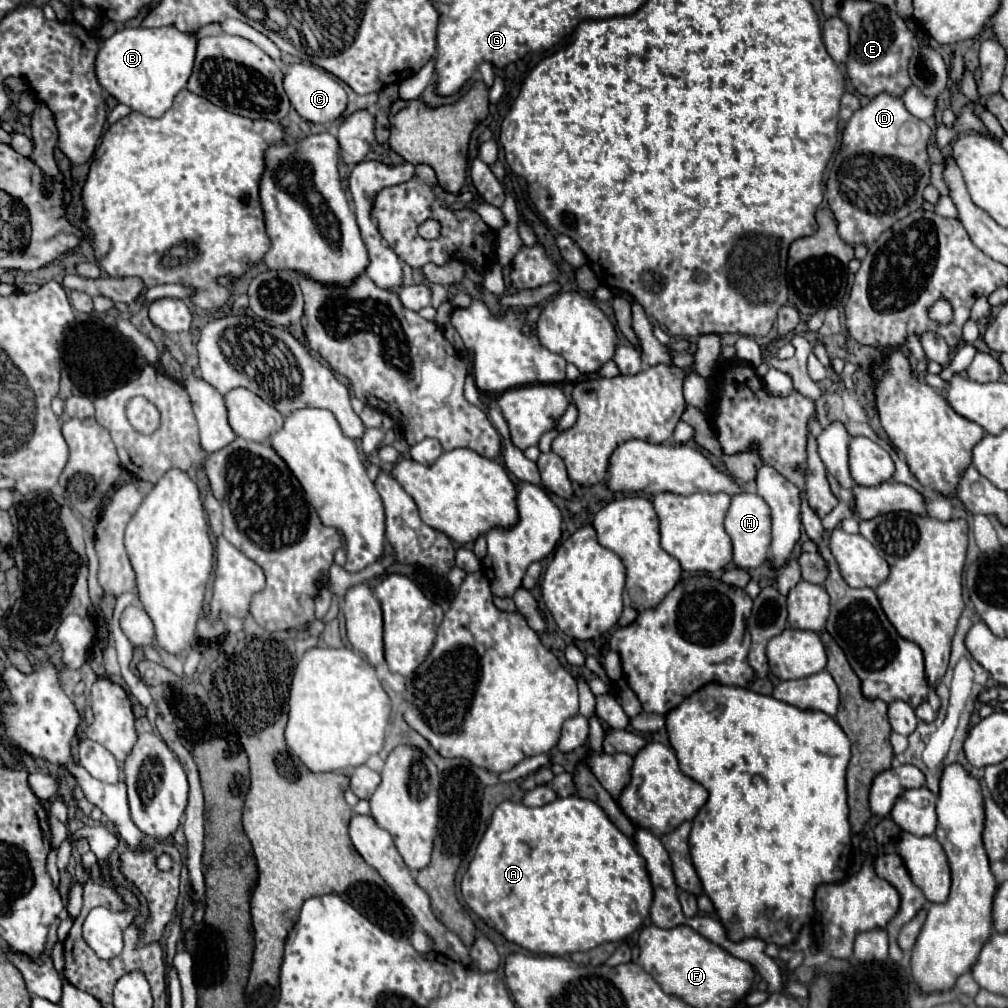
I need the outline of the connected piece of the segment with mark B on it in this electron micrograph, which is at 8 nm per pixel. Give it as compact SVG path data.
M126 27L106 39L96 55L96 77L102 88L120 103L146 117L158 119L186 87L196 57L196 37L176 27Z

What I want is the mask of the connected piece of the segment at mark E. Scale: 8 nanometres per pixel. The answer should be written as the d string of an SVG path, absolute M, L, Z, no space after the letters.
M844 1L840 17L850 27L846 75L854 89L864 97L876 97L880 93L902 97L910 87L906 61L910 59L910 49L914 47L914 35L906 27L904 19L896 11L870 1Z

